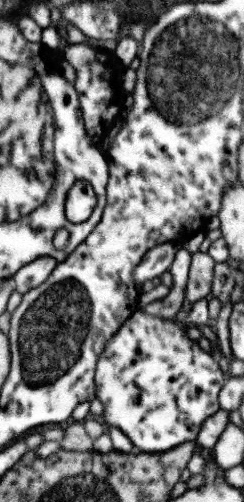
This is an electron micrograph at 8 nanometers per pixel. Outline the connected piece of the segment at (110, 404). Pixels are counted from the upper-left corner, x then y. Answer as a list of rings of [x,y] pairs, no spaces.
[[[208,298],[198,300],[197,302],[191,303],[191,311],[189,315],[186,316],[185,312],[180,310],[174,318],[161,318],[160,316],[145,315],[142,310],[135,308],[134,313],[121,324],[121,328],[113,335],[111,340],[106,342],[103,352],[100,354],[99,361],[97,361],[96,366],[96,376],[95,380],[95,399],[101,400],[101,404],[105,404],[104,413],[104,424],[109,426],[115,426],[119,428],[121,432],[131,440],[131,443],[135,446],[135,451],[140,451],[143,453],[162,453],[168,450],[174,449],[183,445],[185,442],[194,442],[201,431],[201,427],[213,413],[220,410],[219,408],[219,391],[221,387],[226,382],[227,378],[224,377],[223,372],[217,362],[211,354],[206,350],[203,350],[198,341],[193,340],[185,334],[185,329],[188,326],[187,322],[198,323],[198,324],[209,324],[211,319],[208,315]]]

